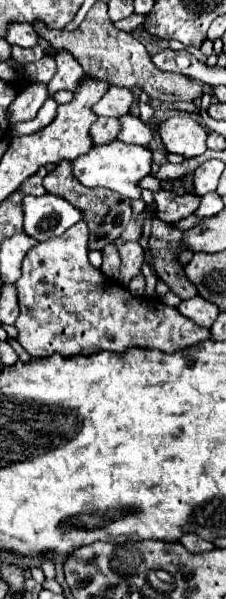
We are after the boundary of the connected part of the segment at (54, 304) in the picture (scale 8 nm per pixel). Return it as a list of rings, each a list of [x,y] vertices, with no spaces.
[[[78,221],[64,235],[38,243],[28,251],[22,263],[22,277],[16,281],[20,317],[16,321],[18,341],[30,353],[30,357],[50,357],[54,353],[62,357],[94,355],[100,351],[122,353],[130,347],[160,349],[164,353],[176,353],[210,337],[208,329],[190,323],[174,307],[166,307],[158,299],[140,299],[130,295],[122,285],[108,283],[108,279],[88,261],[88,225]]]

